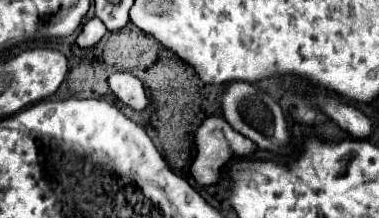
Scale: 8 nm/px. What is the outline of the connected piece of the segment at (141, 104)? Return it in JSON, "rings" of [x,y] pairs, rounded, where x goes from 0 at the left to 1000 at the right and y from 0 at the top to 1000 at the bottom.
{"rings":[[[306,326],[285,353],[285,390],[296,427],[311,445],[311,463],[322,463],[332,491],[354,509],[380,509],[391,491],[391,445],[380,427],[380,399],[369,362],[359,362],[348,335]]]}

